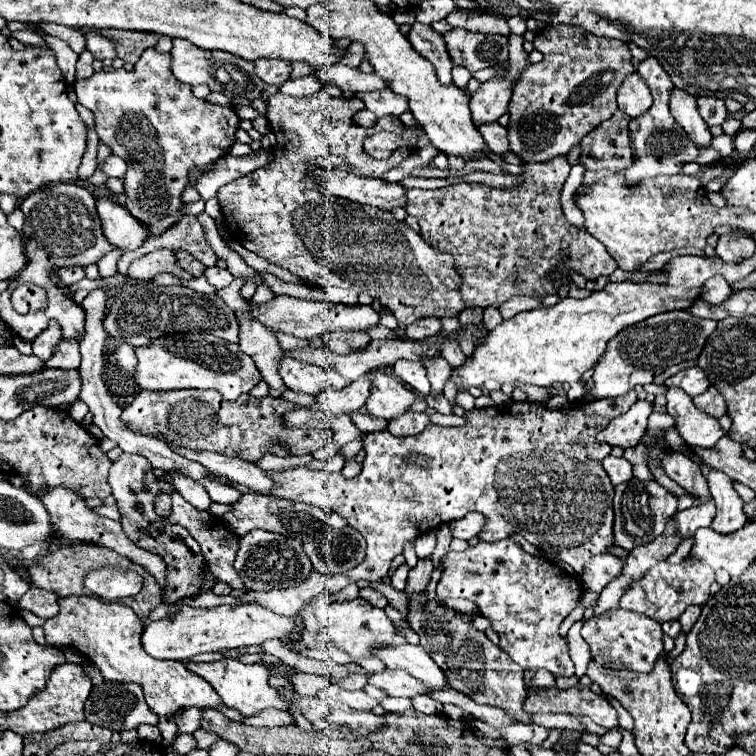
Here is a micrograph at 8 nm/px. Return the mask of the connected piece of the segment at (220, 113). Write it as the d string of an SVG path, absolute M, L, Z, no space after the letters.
M147 49L133 71L99 71L93 77L75 83L79 103L95 113L101 143L111 147L113 155L119 155L129 163L137 161L139 173L145 177L145 181L139 183L137 193L125 193L125 209L149 227L151 237L165 233L171 225L181 221L185 205L181 193L187 187L189 169L227 155L239 129L239 115L233 107L209 105L203 99L197 99L191 85L175 79L169 63L169 53Z

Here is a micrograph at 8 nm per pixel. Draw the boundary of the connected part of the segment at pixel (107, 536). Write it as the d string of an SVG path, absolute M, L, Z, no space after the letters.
M51 489L47 495L41 495L39 497L49 515L51 515L51 523L55 527L55 531L63 537L63 539L79 539L79 541L94 541L100 545L108 547L125 557L130 558L133 562L141 565L145 570L147 570L159 583L162 589L166 586L166 572L167 568L162 558L156 554L148 552L144 549L136 547L130 540L128 540L127 535L123 533L121 529L121 523L119 521L111 521L107 517L101 517L97 515L87 503L83 497L71 493L71 489Z

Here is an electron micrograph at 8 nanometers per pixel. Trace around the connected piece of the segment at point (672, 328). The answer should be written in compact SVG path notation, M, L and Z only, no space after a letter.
M669 311L623 329L609 341L605 355L595 367L593 381L599 397L625 395L637 385L651 383L671 365L697 359L707 337L715 331L715 325L717 321L695 317L689 311Z

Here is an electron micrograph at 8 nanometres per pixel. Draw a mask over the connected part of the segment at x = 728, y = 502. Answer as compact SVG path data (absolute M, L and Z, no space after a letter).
M703 465L703 473L709 481L711 497L717 505L717 515L711 523L711 529L715 529L717 533L739 531L747 523L747 517L743 513L743 499L731 487L731 479L709 465Z

